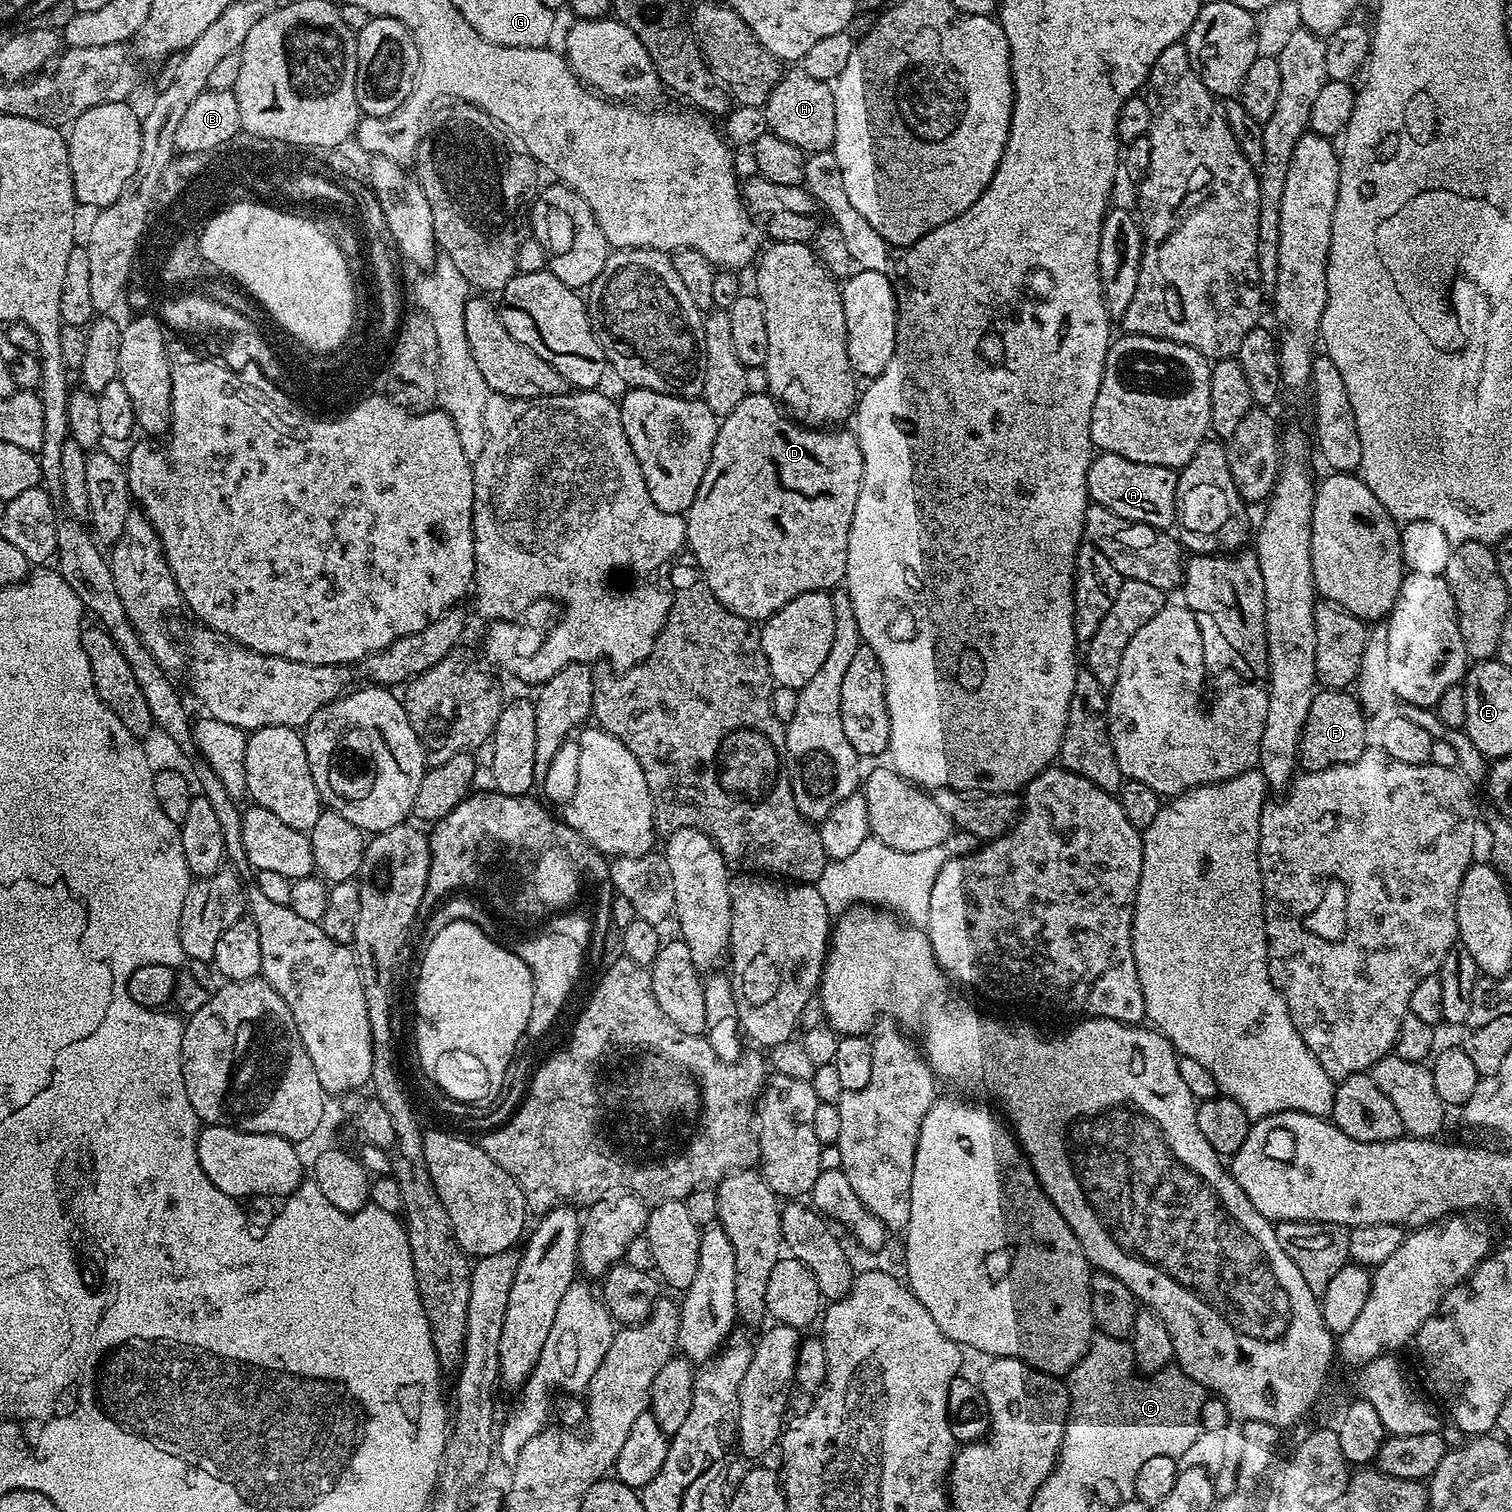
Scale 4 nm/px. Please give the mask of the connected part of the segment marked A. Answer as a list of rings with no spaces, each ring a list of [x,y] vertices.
[[[1100,452],[1093,455],[1086,474],[1088,499],[1106,506],[1106,510],[1114,510],[1118,518],[1142,522],[1158,530],[1171,529],[1176,523],[1176,478],[1177,473],[1166,466],[1146,466],[1146,462],[1130,462],[1122,454]]]

